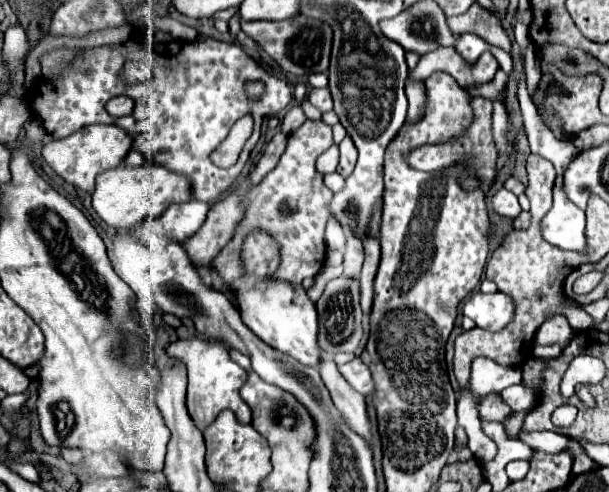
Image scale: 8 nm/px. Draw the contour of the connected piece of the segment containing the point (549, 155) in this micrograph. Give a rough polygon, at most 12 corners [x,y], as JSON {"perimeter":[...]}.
{"perimeter":[[525,69],[519,77],[521,105],[531,153],[549,159],[563,175],[579,149],[557,139],[541,123],[527,93]]}

